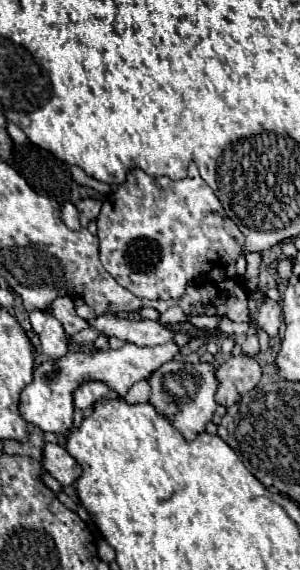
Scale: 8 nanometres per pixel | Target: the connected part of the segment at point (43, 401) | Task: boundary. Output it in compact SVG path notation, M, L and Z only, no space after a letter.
M176 333L174 343L164 343L156 347L138 347L134 343L126 343L122 349L104 349L104 351L90 351L90 353L68 353L56 361L46 361L34 371L34 381L22 391L20 395L20 415L28 421L38 425L42 431L50 431L56 435L66 435L72 427L74 415L74 391L86 381L102 381L106 383L118 397L124 397L126 391L142 381L148 379L162 363L170 361L180 347L190 341L190 335Z

